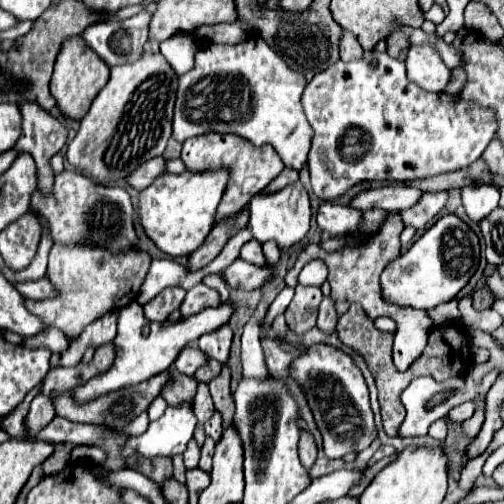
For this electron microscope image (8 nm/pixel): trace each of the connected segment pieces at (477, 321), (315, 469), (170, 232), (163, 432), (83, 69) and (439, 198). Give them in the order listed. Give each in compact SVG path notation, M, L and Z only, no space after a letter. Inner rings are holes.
M470 295L458 299L458 309L462 315L462 321L466 327L472 329L482 329L488 333L494 333L500 325L502 325L502 317L494 311L494 309L484 309L484 311L476 311L470 303Z
M318 447L318 455L312 468L308 470L309 476L314 479L336 470L346 468L348 463L343 459L329 459L322 455L322 447Z
M226 167L206 171L184 171L180 175L160 175L150 187L140 193L140 219L148 237L170 257L190 255L196 251L214 227L216 209L230 181Z
M182 401L176 407L168 405L164 415L152 421L142 435L128 439L122 457L132 455L134 451L138 451L144 457L174 457L178 453L184 453L186 443L192 439L196 423L198 419L190 401Z
M78 37L68 39L62 45L62 51L58 53L52 83L50 83L52 97L56 99L56 105L62 111L62 115L80 121L86 115L94 97L108 83L108 75L110 75L110 67L98 55L94 55L94 51L90 51L90 47L86 47L86 43L82 43L82 39L78 39Z
M426 191L414 207L404 209L400 213L402 223L412 225L414 229L422 229L444 209L446 201L448 201L448 191Z

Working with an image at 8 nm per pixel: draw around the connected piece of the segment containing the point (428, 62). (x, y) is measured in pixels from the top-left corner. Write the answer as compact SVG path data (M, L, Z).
M412 45L408 49L406 71L412 83L422 87L424 91L434 91L434 93L442 93L450 79L450 69L444 65L440 55L428 45Z

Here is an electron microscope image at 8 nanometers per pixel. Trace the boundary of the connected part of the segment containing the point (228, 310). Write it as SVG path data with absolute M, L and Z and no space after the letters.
M136 300L132 301L130 305L120 309L120 319L118 319L118 335L116 335L116 345L118 345L118 355L112 363L112 367L104 373L94 375L90 381L86 381L84 385L78 385L70 391L70 397L76 405L84 405L88 401L94 401L110 391L128 387L128 385L138 385L146 379L150 379L152 375L158 375L162 371L166 371L174 359L178 357L178 353L182 351L184 345L188 345L190 341L196 341L200 335L204 335L206 331L214 331L220 325L228 323L230 315L232 315L232 301L222 303L220 307L206 307L204 311L190 315L186 319L180 321L164 321L164 323L150 323L150 335L142 337L140 331L146 325L146 318L144 316L142 305L138 304Z

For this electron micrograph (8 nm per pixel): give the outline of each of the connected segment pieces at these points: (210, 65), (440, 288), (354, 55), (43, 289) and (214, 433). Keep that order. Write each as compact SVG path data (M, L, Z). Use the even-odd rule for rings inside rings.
M250 35L248 39L228 45L228 43L202 43L196 51L194 69L178 77L176 91L176 107L174 107L174 139L186 141L194 135L202 133L234 133L240 135L254 145L274 145L274 149L282 155L282 161L294 169L302 169L306 163L306 155L310 151L312 127L304 117L300 95L306 87L304 75L292 71L284 59L260 37Z
M442 215L406 253L392 261L382 273L382 293L388 301L410 305L416 309L432 309L456 297L456 293L470 281L480 263L478 235L458 217Z
M344 31L342 39L340 39L340 59L356 61L356 59L362 59L362 55L364 55L364 49L358 43L358 39L350 31Z
M48 277L38 279L38 281L30 281L30 283L18 283L16 289L28 299L48 299L48 297L58 295L58 289L50 283Z
M214 411L212 419L208 419L208 421L206 421L204 431L206 431L206 435L208 435L208 437L212 437L214 441L218 441L218 439L220 439L220 435L222 435L222 413L220 413L220 411Z

